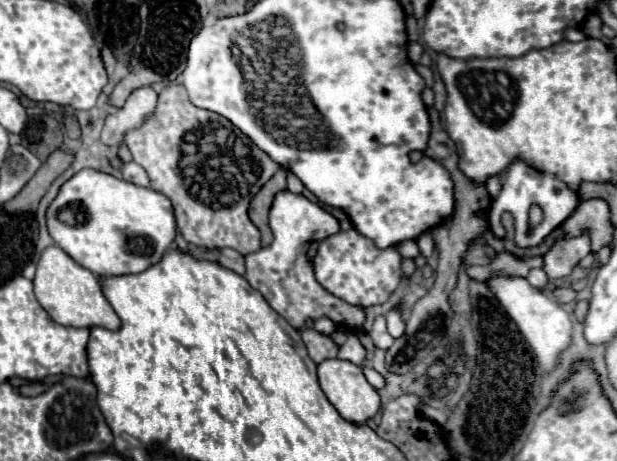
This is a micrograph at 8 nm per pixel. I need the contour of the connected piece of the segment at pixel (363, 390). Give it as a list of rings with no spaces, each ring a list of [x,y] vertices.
[[[341,358],[323,360],[321,364],[317,364],[317,376],[319,376],[321,390],[325,392],[325,396],[329,398],[329,402],[337,408],[337,412],[345,420],[357,422],[357,424],[365,424],[369,418],[373,418],[379,412],[381,400],[379,400],[377,390],[367,382],[367,378],[363,376],[361,368],[355,366],[353,362],[341,360]]]

